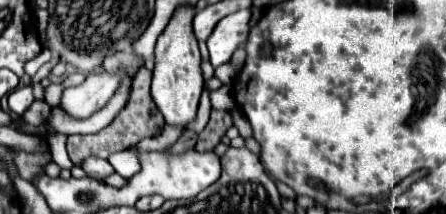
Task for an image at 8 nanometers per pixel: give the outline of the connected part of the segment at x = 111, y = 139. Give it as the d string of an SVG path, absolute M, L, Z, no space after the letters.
M143 67L141 77L135 77L135 81L133 81L133 91L131 91L127 107L113 119L113 123L109 127L105 127L103 131L99 131L95 135L69 135L69 139L67 139L69 159L75 165L79 165L83 159L87 159L91 155L107 159L111 153L123 151L125 147L133 147L133 143L139 143L143 137L157 135L161 131L163 123L165 123L165 119L157 111L157 107L151 99L151 71L145 73L145 67Z

